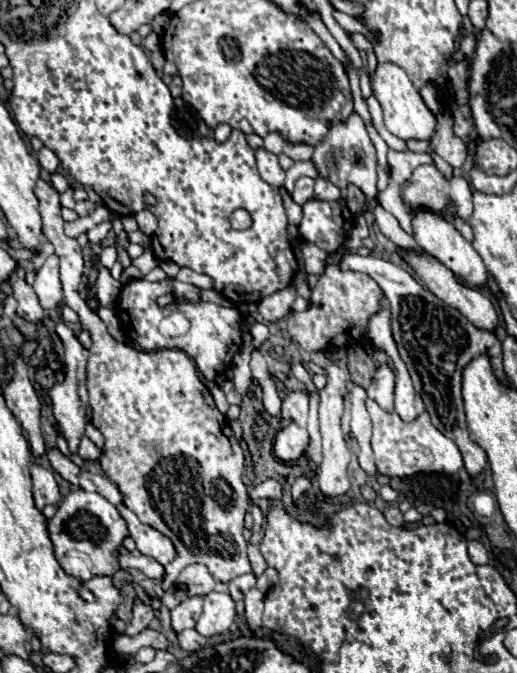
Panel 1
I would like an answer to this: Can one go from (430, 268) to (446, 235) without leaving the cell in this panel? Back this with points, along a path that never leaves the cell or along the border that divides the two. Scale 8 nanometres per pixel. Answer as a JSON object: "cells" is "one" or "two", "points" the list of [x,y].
{"cells":"two","points":[[425,252],[435,257],[444,267],[450,269],[468,287],[481,288],[483,290]]}

